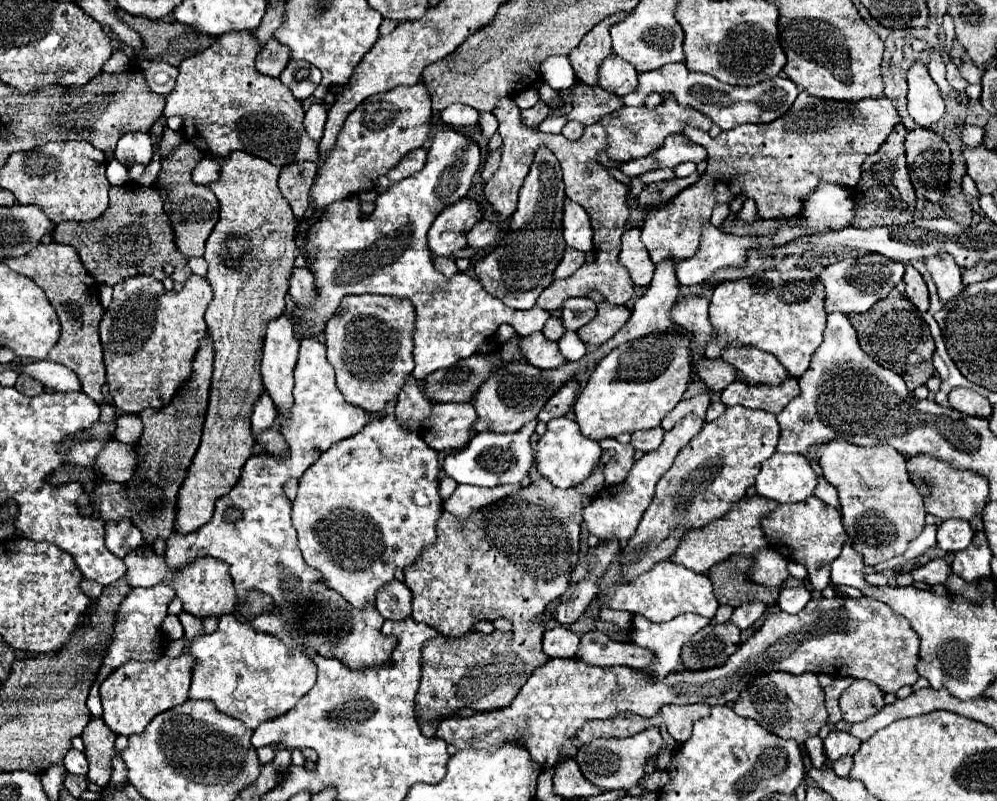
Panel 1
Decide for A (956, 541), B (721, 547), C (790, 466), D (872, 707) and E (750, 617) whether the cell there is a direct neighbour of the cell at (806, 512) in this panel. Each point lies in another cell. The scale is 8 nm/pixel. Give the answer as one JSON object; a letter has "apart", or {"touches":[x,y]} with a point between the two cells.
{"A":"apart","B":{"touches":[760,525]},"C":{"touches":[795,502]},"D":"apart","E":"apart"}

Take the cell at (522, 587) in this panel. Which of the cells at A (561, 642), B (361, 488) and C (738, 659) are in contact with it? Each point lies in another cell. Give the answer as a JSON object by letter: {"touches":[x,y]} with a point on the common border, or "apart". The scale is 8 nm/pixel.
{"A":{"touches":[542,645]},"B":{"touches":[428,545]},"C":{"touches":[518,691]}}

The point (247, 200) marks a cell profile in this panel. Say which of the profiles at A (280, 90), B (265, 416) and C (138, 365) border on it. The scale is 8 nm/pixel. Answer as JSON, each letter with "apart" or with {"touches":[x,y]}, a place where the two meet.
{"A":{"touches":[250,154]},"B":{"touches":[251,416]},"C":{"touches":[208,305]}}

